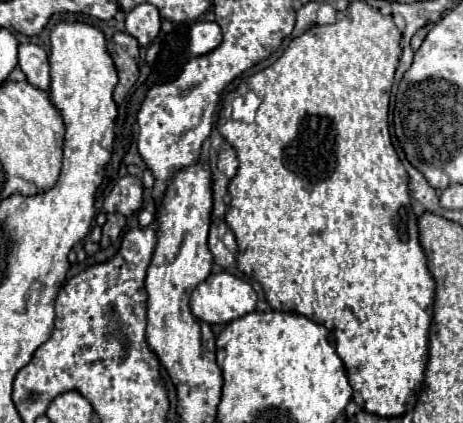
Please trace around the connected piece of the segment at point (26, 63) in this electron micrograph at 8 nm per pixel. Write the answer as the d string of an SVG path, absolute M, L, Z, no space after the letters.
M22 44L18 48L18 66L28 76L28 82L36 88L46 90L50 86L50 60L44 48L38 44Z

